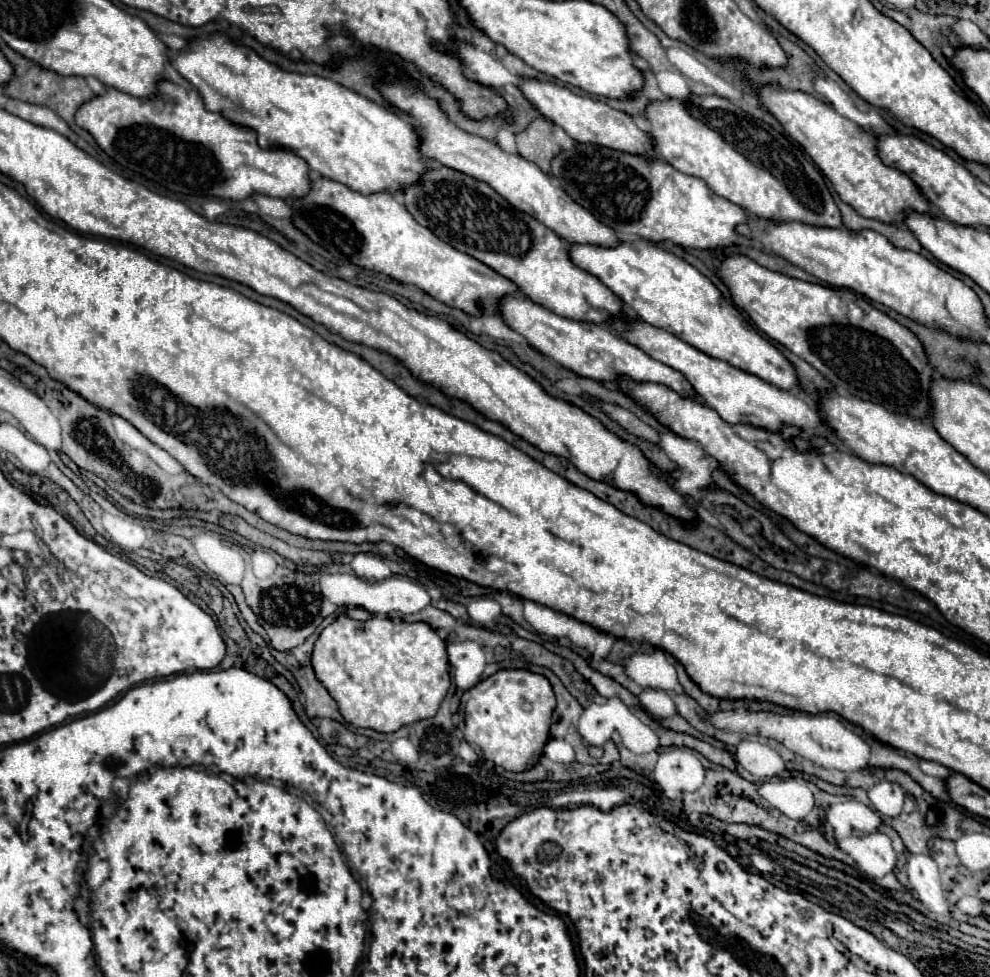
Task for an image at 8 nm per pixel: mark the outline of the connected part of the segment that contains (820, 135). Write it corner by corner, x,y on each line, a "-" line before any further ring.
765,87
761,103
775,115
785,131
797,139
825,177
833,183
841,201
851,205
859,215
893,225
903,223
907,213
931,213
931,201
921,189
897,167
889,167
877,153
877,137
857,123
841,117
833,107
803,91
781,91
779,87

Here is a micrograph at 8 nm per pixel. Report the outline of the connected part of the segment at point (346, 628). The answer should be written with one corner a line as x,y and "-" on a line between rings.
341,613
317,637
311,663
317,673
317,679
329,689
329,693
337,701
345,721
355,727
375,729
379,733
391,733
403,725
415,723
425,717
433,717
451,685
445,641
427,623
407,623
399,619
397,625
393,619
381,617
357,621

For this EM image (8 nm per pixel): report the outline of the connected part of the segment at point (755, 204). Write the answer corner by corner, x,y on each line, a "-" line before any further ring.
691,95
685,101
667,99
661,103
651,103
647,107
645,119
651,123
651,137
657,157
661,157
663,161
667,161
685,175
703,179
713,193
747,209
751,215
777,223
797,221
797,223
831,227
831,229
845,227
841,221
841,213
825,185
825,177
805,157
801,147
795,145
783,133
775,131
769,123
751,117
749,113
741,111
727,99
717,95
709,95
709,97

